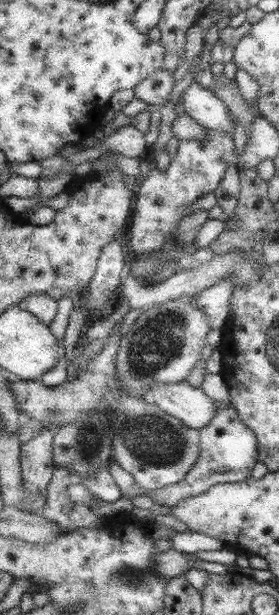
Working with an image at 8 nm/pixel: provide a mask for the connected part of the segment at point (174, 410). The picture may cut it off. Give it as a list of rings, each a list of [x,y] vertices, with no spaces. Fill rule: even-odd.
[[[187,381],[180,383],[156,382],[151,386],[147,399],[155,402],[171,416],[182,419],[192,428],[209,425],[218,414],[218,402],[214,402],[201,387]]]

